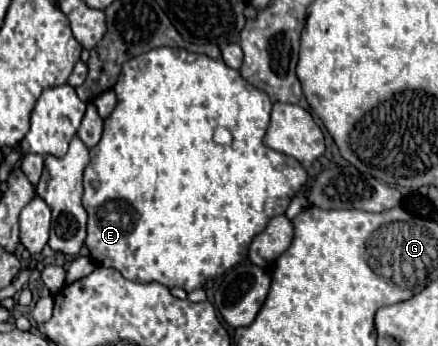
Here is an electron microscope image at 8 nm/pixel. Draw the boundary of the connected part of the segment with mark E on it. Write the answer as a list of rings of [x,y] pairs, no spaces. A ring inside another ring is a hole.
[[[159,47],[149,53],[143,53],[139,57],[133,57],[127,61],[121,69],[119,81],[113,87],[117,93],[117,107],[113,113],[105,119],[105,129],[101,141],[91,149],[91,161],[85,167],[83,174],[83,207],[89,213],[87,221],[87,239],[85,245],[97,265],[103,267],[113,267],[117,269],[125,279],[137,281],[137,283],[161,283],[165,287],[181,287],[187,293],[193,289],[203,287],[209,279],[221,277],[227,269],[233,265],[241,263],[247,257],[247,247],[251,245],[253,237],[267,227],[269,219],[281,215],[287,211],[291,199],[295,193],[307,183],[307,173],[301,167],[301,163],[289,155],[283,155],[275,149],[269,149],[263,145],[263,137],[269,125],[269,115],[271,115],[271,101],[269,97],[247,83],[239,71],[227,67],[223,59],[211,59],[207,55],[199,53],[187,53],[185,49],[171,49],[171,47]],[[217,125],[223,125],[231,131],[233,135],[233,145],[231,147],[221,147],[213,143],[211,135]]]

